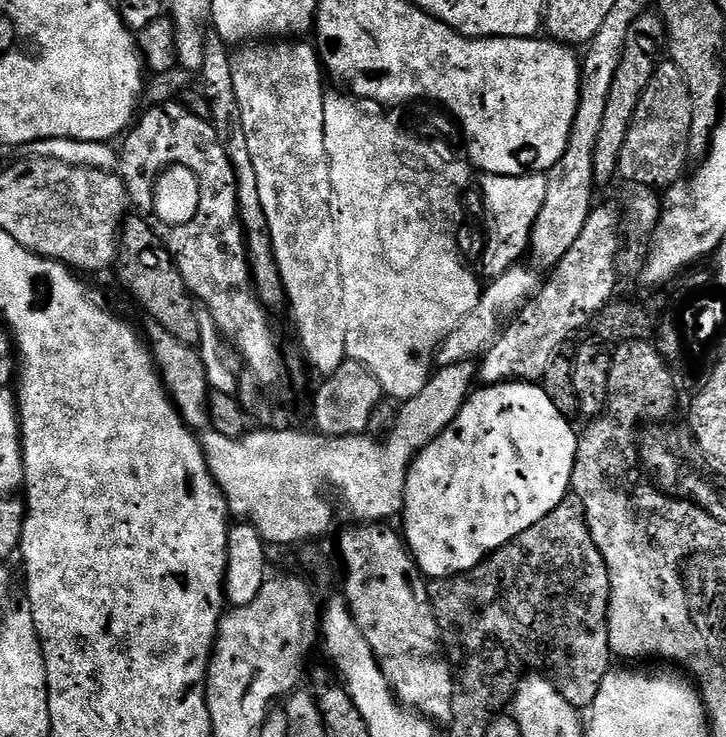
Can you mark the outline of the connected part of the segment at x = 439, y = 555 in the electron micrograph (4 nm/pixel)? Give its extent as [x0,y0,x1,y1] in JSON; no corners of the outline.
[402,380,578,580]

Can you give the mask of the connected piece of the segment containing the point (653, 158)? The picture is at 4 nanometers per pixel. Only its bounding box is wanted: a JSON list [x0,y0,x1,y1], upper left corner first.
[619,62,692,190]

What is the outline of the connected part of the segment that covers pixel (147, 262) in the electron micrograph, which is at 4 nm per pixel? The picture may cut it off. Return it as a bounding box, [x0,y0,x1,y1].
[116,217,201,347]

